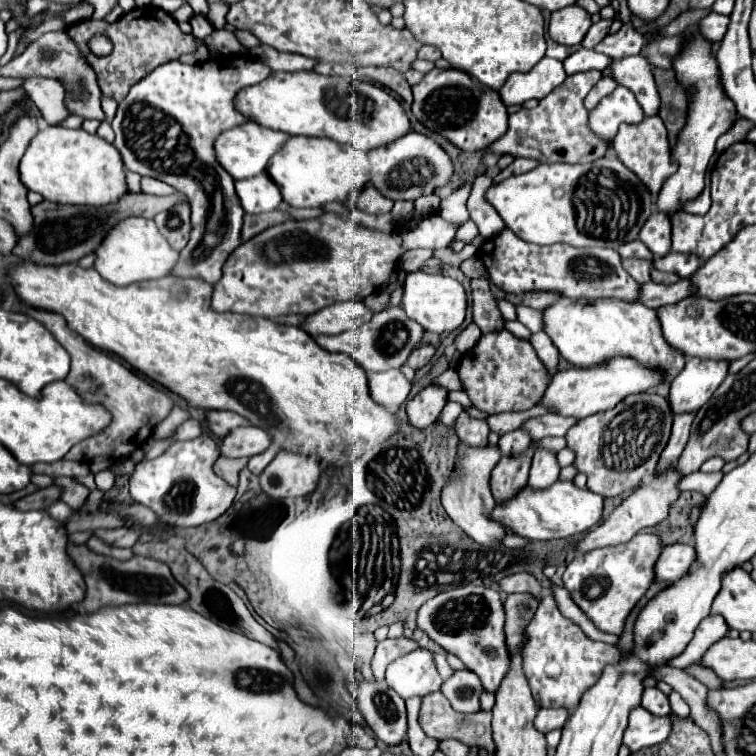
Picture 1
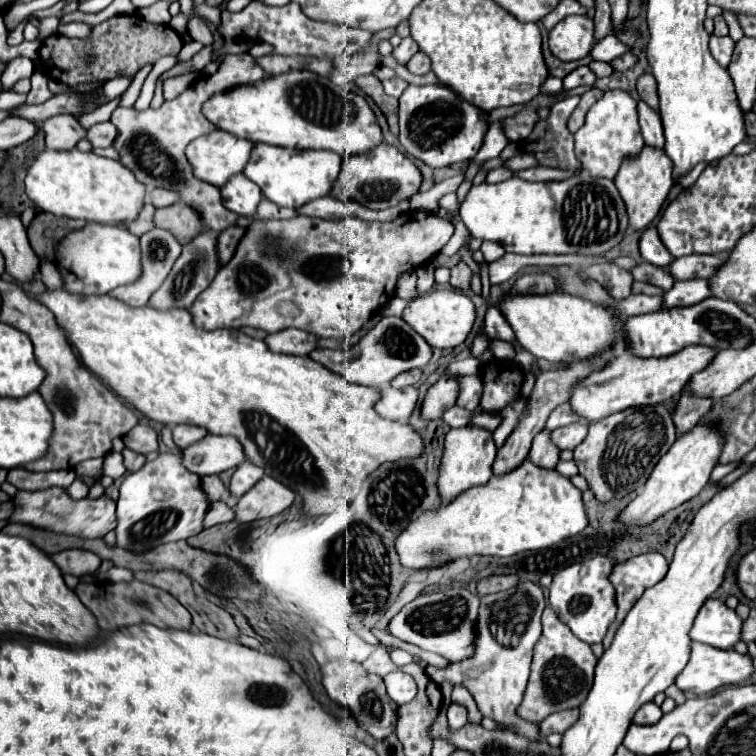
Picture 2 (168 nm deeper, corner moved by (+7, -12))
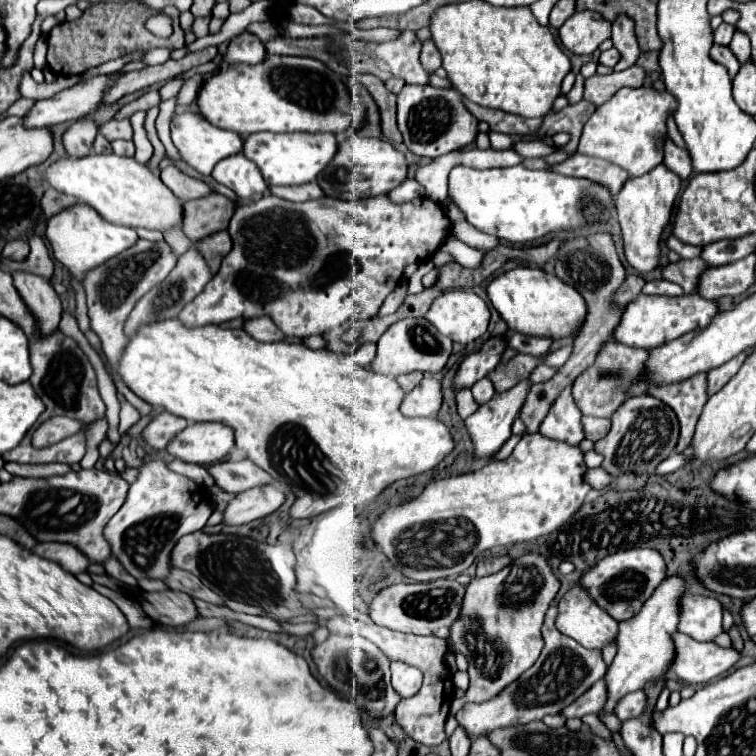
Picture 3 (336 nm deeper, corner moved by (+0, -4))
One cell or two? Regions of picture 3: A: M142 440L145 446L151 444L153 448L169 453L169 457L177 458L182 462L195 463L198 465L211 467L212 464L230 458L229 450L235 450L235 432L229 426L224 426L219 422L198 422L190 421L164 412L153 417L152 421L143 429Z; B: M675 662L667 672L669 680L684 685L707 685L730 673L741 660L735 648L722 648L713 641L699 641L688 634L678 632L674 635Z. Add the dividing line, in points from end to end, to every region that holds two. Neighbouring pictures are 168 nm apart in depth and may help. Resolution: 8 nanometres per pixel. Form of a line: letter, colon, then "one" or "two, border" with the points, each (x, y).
A: two, border (190, 423), (166, 446), (165, 451)
B: one

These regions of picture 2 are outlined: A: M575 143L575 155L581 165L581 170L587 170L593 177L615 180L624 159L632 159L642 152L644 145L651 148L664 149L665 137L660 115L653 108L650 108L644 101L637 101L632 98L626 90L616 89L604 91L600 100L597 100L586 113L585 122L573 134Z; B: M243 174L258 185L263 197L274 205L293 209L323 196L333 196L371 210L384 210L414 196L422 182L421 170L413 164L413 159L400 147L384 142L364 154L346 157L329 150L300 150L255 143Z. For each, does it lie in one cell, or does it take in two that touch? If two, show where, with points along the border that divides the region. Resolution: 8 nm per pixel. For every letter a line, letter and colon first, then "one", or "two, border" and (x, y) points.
A: two, border (637, 101), (638, 123), (645, 144)
B: two, border (343, 157), (339, 174), (334, 180), (329, 195)

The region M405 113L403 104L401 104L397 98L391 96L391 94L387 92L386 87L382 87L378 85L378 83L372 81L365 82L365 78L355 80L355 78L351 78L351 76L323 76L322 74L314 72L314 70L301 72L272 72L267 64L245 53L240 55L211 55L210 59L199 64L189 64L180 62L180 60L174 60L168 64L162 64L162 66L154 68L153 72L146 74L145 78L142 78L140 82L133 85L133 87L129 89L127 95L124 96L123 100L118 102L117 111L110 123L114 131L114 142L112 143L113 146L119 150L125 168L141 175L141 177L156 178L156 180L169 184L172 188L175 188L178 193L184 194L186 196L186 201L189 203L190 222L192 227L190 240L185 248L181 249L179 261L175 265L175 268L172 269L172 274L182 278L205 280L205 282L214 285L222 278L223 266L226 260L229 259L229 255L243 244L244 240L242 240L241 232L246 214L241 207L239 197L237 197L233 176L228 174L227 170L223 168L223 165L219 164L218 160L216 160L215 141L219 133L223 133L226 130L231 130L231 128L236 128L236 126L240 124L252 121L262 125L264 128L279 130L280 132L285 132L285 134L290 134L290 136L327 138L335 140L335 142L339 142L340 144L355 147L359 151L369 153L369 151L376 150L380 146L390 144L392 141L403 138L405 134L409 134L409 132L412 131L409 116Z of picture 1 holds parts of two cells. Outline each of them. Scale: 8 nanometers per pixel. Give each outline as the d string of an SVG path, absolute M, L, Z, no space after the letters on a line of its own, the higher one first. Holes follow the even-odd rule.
M249 54L212 56L203 63L184 63L174 60L162 64L133 85L123 100L118 102L112 118L113 146L119 150L126 169L141 177L156 178L186 196L190 207L190 240L180 251L179 261L172 269L174 276L205 280L214 285L222 278L223 266L229 255L243 244L241 232L245 212L241 207L234 178L216 160L215 141L219 133L250 122L235 107L235 96L243 88L260 84L272 76L271 68Z
M314 70L272 72L268 80L240 90L235 96L235 107L248 120L264 128L279 130L290 136L327 138L366 153L403 138L405 134L412 131L411 122L409 122L409 116L405 114L403 104L391 96L386 87L372 81L365 82L365 78L355 80L351 76L323 76Z

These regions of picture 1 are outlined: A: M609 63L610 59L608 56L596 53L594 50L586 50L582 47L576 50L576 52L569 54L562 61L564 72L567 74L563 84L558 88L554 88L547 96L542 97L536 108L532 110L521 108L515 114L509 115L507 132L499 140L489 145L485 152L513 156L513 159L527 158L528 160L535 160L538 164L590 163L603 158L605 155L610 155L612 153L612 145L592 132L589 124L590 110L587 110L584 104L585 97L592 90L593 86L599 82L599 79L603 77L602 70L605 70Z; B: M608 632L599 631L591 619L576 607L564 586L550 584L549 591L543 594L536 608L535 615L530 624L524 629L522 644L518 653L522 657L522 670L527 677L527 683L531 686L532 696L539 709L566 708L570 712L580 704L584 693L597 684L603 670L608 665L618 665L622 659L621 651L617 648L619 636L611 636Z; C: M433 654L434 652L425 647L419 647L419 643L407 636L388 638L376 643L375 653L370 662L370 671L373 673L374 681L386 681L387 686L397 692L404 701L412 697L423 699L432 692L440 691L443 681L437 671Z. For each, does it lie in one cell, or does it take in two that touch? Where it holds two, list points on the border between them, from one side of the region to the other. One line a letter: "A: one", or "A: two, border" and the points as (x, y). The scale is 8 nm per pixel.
A: two, border (601, 71), (599, 69), (587, 69), (567, 75)
B: two, border (549, 591), (556, 603), (556, 607), (588, 637), (611, 643), (616, 647)
C: two, border (418, 647), (393, 659), (385, 668), (384, 680)

